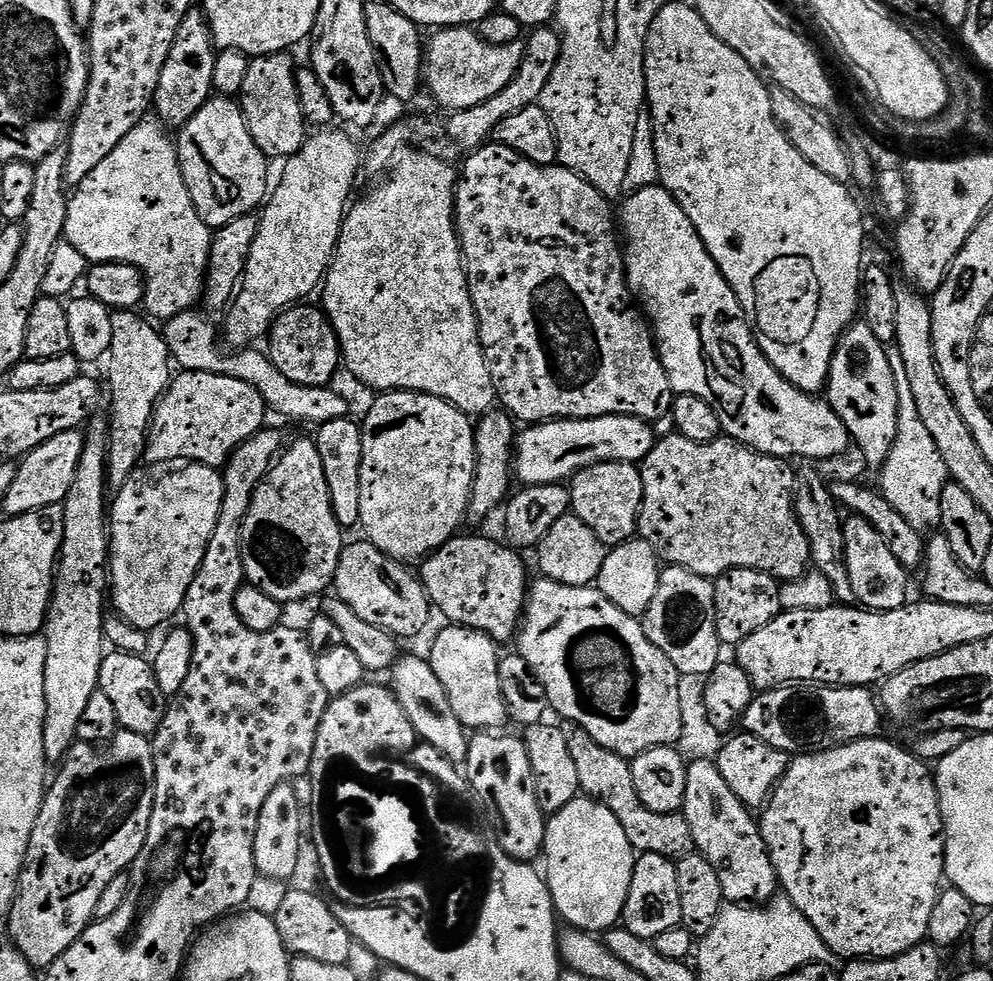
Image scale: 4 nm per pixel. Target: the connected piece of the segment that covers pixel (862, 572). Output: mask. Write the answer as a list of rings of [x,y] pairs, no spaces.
[[[849,515],[844,520],[844,541],[846,542],[846,564],[850,570],[850,586],[854,586],[856,599],[865,609],[873,612],[885,612],[886,610],[898,610],[903,604],[909,603],[909,569],[904,568],[902,562],[898,562],[898,558],[894,558],[894,554],[890,554],[886,542],[882,542],[882,534],[878,534],[878,530],[874,530],[874,526],[870,526],[870,522],[866,522],[860,516]]]

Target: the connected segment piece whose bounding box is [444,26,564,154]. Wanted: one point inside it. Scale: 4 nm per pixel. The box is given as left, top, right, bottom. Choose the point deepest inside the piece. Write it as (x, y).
(470, 129)

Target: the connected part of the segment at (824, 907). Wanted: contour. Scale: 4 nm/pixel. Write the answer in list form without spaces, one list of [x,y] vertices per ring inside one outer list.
[[[885,738],[859,740],[846,746],[838,746],[825,752],[806,752],[797,755],[788,765],[788,772],[777,784],[769,796],[764,817],[759,817],[760,833],[766,842],[768,852],[772,855],[772,865],[776,879],[783,895],[802,910],[802,914],[818,930],[822,942],[830,946],[837,958],[871,958],[888,960],[900,956],[916,945],[925,943],[930,914],[934,911],[934,902],[938,889],[945,883],[944,874],[944,819],[940,809],[940,799],[936,789],[936,778],[933,769],[916,755],[915,751],[899,748]]]

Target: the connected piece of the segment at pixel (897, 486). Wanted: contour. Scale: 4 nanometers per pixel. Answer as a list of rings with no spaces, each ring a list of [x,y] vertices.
[[[896,345],[887,347],[887,362],[890,364],[890,370],[894,371],[895,390],[898,393],[898,434],[887,462],[880,470],[882,480],[879,487],[890,506],[893,506],[902,518],[920,533],[925,533],[939,525],[941,496],[950,477],[933,435],[927,432],[927,427],[919,417],[906,364],[900,348]]]

